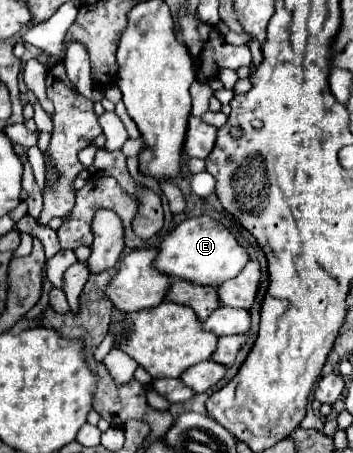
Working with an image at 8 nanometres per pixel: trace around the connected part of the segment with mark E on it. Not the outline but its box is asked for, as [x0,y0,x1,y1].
[156,216,250,286]

